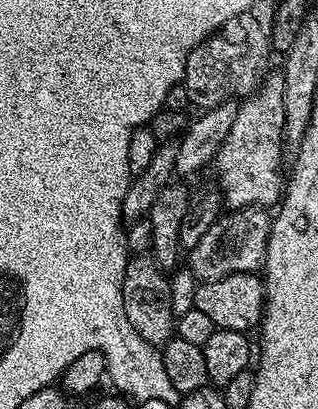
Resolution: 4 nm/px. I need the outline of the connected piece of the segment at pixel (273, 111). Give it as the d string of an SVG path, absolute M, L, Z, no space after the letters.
M270 73L258 84L257 91L238 103L236 121L224 137L224 145L214 154L212 172L218 178L217 190L227 208L261 207L270 209L284 194L282 147L284 137L284 77Z

